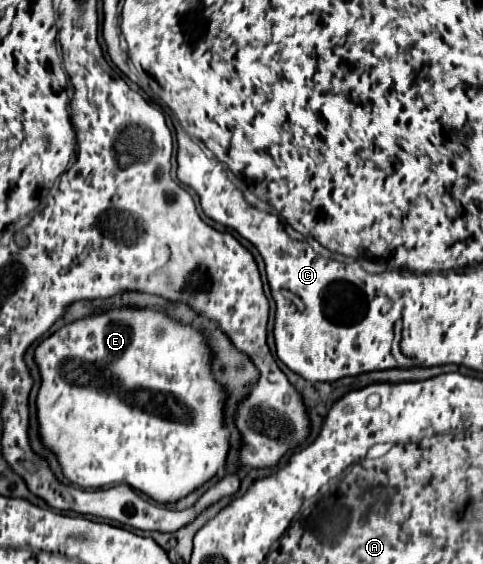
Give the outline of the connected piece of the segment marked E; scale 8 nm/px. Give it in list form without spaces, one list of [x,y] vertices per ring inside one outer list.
[[[120,308],[120,310],[108,310],[94,318],[84,318],[72,324],[62,326],[58,332],[54,332],[50,338],[42,340],[36,348],[36,362],[42,376],[42,386],[38,392],[38,422],[40,422],[40,434],[44,444],[58,456],[58,462],[64,470],[64,476],[82,486],[82,488],[102,488],[102,486],[114,486],[114,484],[128,484],[156,502],[168,504],[184,498],[204,482],[208,482],[218,468],[224,464],[228,454],[228,432],[222,426],[222,406],[226,392],[224,388],[212,378],[210,372],[210,350],[204,344],[204,336],[192,328],[184,326],[172,318],[166,318],[162,312],[154,310],[134,310],[134,308]]]

